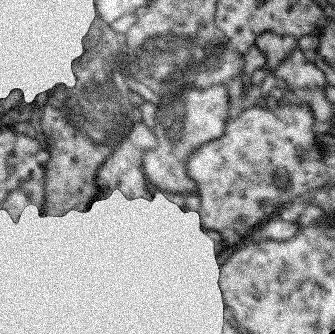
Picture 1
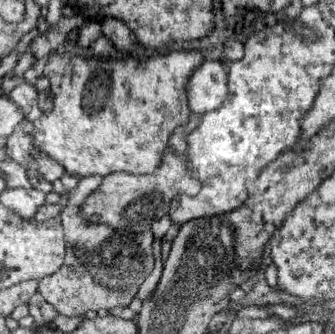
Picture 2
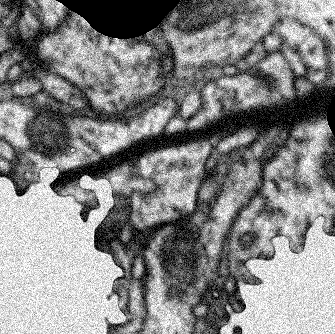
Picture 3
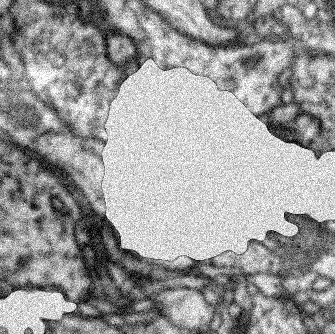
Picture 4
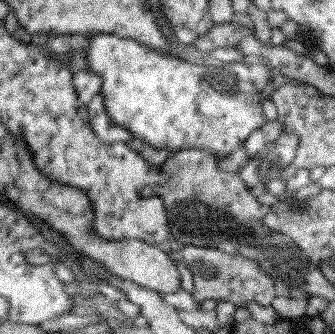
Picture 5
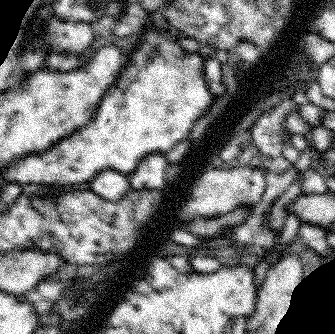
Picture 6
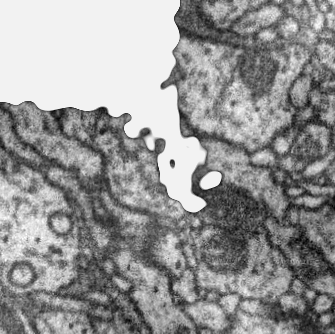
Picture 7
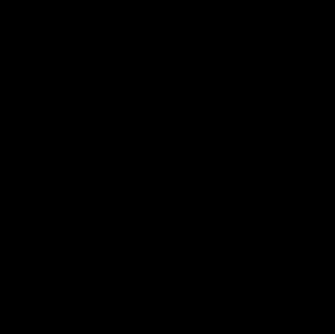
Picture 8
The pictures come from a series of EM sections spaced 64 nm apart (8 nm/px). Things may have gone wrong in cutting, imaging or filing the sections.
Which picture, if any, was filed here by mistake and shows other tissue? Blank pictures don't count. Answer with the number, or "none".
none

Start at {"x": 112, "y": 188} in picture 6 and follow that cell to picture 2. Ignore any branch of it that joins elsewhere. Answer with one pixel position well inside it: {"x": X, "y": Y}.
{"x": 232, "y": 51}

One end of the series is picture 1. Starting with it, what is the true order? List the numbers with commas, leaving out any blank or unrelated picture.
1, 2, 3, 7, 5, 4, 6

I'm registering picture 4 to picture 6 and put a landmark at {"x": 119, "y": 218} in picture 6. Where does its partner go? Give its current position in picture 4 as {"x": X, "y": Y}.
{"x": 96, "y": 77}

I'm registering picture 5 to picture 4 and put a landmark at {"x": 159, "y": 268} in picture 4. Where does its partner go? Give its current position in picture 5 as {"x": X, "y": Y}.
{"x": 155, "y": 290}

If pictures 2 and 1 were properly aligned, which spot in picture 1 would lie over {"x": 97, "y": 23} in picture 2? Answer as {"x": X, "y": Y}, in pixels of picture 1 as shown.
{"x": 316, "y": 220}

